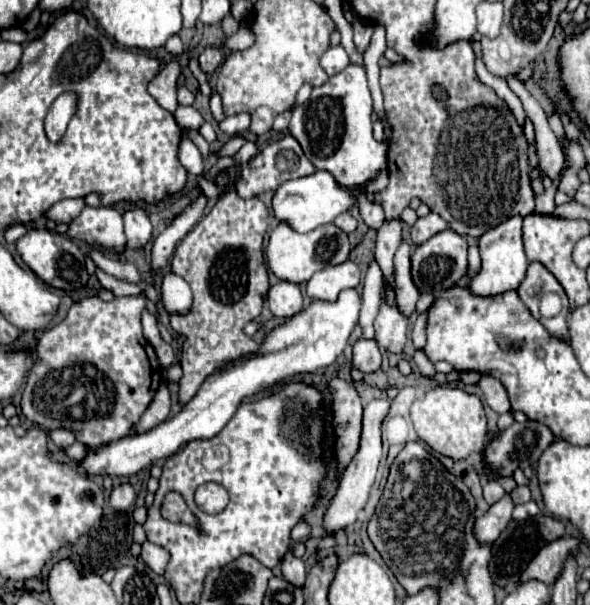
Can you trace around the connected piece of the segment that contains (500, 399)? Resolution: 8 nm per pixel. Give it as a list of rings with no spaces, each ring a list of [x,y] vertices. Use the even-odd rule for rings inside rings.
[[[482,375],[480,381],[478,381],[482,393],[484,393],[484,399],[486,403],[490,405],[490,409],[494,409],[496,413],[506,413],[510,411],[510,401],[508,401],[508,393],[504,389],[504,385],[490,377],[490,375]]]

